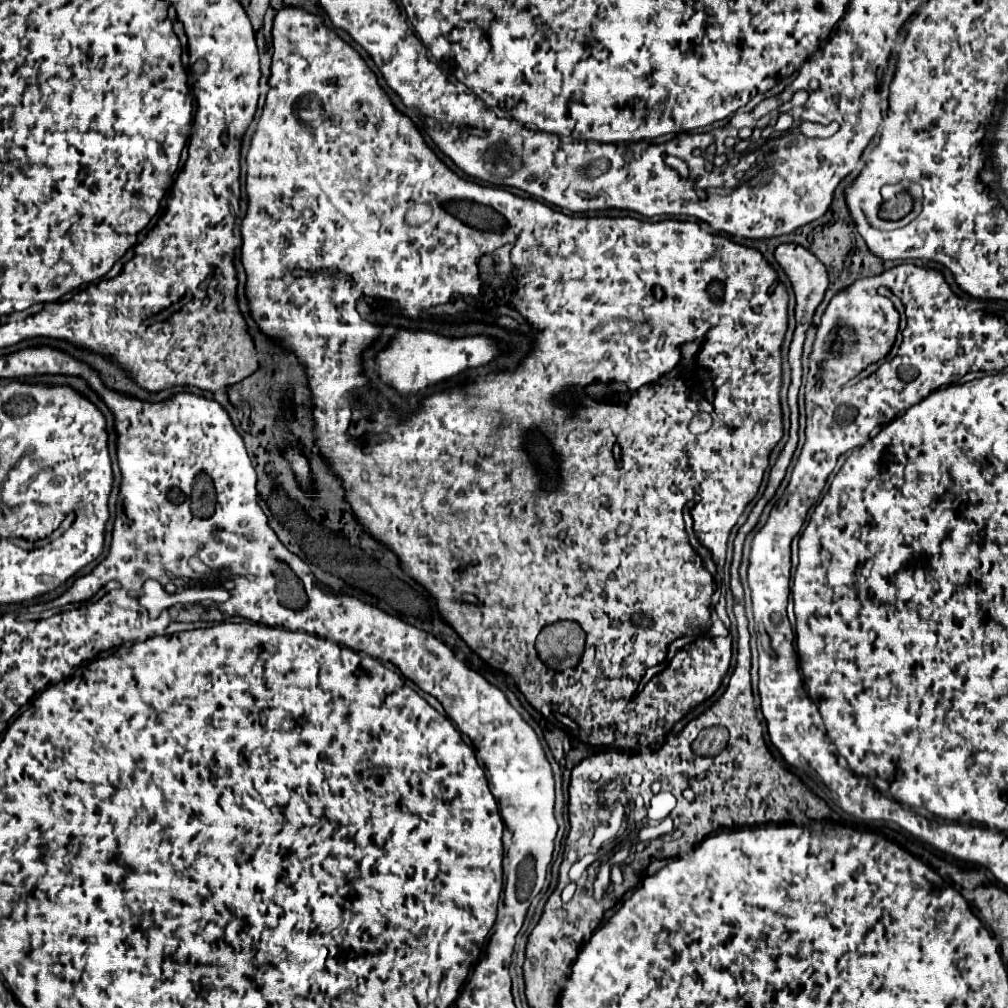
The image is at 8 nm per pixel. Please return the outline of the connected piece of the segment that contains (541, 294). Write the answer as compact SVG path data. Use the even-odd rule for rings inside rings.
M286 7L286 9L278 11L278 15L274 17L272 37L274 37L274 57L272 57L272 75L270 75L270 81L268 81L270 91L268 91L268 95L266 95L266 103L264 103L264 109L262 109L262 119L260 119L260 123L258 123L258 129L256 129L256 133L254 133L254 137L252 137L252 147L250 147L248 157L246 157L246 161L248 161L248 179L246 179L246 191L248 191L248 213L246 213L244 221L242 221L242 265L244 265L246 275L248 275L248 281L246 281L246 295L248 295L248 301L250 301L252 317L256 319L258 327L260 327L266 335L270 335L270 337L274 337L276 341L280 341L280 343L282 343L284 347L288 347L290 351L294 351L296 357L300 359L300 363L302 363L302 365L306 367L306 371L308 371L308 377L310 377L310 389L312 389L312 399L314 399L316 443L318 443L322 455L326 455L326 457L332 461L334 473L342 477L342 481L344 481L344 489L346 489L346 501L350 501L350 507L354 507L354 515L358 515L358 519L362 521L362 525L368 527L370 535L374 535L374 539L378 539L378 541L382 541L386 547L390 547L390 549L398 555L398 559L402 559L402 567L404 567L406 571L410 571L410 575L414 575L414 579L418 579L418 581L430 591L430 595L432 595L432 597L436 599L436 603L438 603L438 609L440 609L444 621L450 623L450 625L458 631L458 635L468 643L468 647L470 647L474 653L478 653L488 665L492 665L492 667L496 667L496 669L504 669L508 675L512 675L514 681L516 681L516 685L520 687L520 691L524 693L524 697L528 699L528 703L530 703L534 709L538 709L538 711L544 713L544 715L558 711L558 713L570 717L570 719L572 719L574 723L578 723L578 727L580 727L580 731L578 731L578 733L580 733L580 739L582 739L584 743L590 743L590 745L596 745L596 747L610 747L610 745L614 745L614 749L620 749L620 751L634 751L634 749L638 749L638 747L648 747L648 745L652 745L652 743L658 741L660 735L662 735L662 733L654 733L654 731L650 729L650 727L660 727L660 715L662 715L662 723L668 721L668 727L674 727L674 723L680 721L680 719L682 719L692 707L696 707L698 703L702 703L706 697L712 697L712 695L714 695L714 691L720 687L722 677L726 675L728 665L730 665L730 655L732 655L732 641L730 641L730 637L712 637L712 639L710 639L710 637L700 637L700 639L696 639L692 645L686 645L684 649L680 649L680 651L672 657L672 661L662 669L662 673L654 675L654 677L642 687L642 691L638 691L640 679L644 677L644 669L648 669L648 667L652 667L652 665L664 661L664 657L667 657L668 645L670 645L674 639L678 639L678 637L682 637L682 635L692 636L694 633L700 631L700 629L694 629L694 627L692 627L690 617L694 615L694 617L698 617L699 619L703 617L704 621L708 621L710 616L710 595L712 595L712 591L714 591L714 581L712 581L712 575L704 569L702 561L694 555L694 551L692 551L692 547L690 547L690 543L688 543L688 537L686 537L686 531L684 531L684 521L682 521L682 509L684 509L684 505L686 505L688 501L694 501L694 511L698 513L698 515L694 517L694 523L698 525L698 527L694 527L694 535L696 535L696 539L698 539L704 547L712 552L712 557L717 564L717 567L720 568L722 566L723 570L726 562L726 541L728 541L730 529L736 525L736 521L738 521L740 513L744 511L744 507L756 497L758 487L760 487L762 477L764 477L764 471L766 471L766 467L768 467L770 451L772 451L772 449L776 447L776 443L782 439L782 409L780 409L782 359L780 359L780 345L782 345L782 339L784 339L784 333L786 333L786 327L788 327L788 294L784 285L778 284L774 287L774 291L770 291L772 285L776 283L777 274L772 267L766 267L768 261L760 255L760 251L756 251L756 249L752 249L752 247L746 247L746 245L738 245L738 243L730 241L730 239L724 237L724 235L710 233L708 229L700 227L700 223L696 223L696 221L668 219L668 221L656 221L656 223L654 223L654 221L638 221L638 219L634 219L634 217L570 217L570 215L566 215L566 213L562 213L562 211L556 211L556 209L552 209L552 207L548 207L548 205L544 205L544 203L540 203L540 201L534 201L534 199L522 199L522 197L518 197L518 195L512 195L512 193L508 193L506 189L492 187L492 185L480 185L480 183L474 183L474 181L466 181L466 179L458 177L458 175L456 175L456 173L454 173L454 171L452 171L442 159L438 159L438 155L430 149L430 145L426 145L426 141L424 141L420 129L412 123L412 119L410 119L408 115L400 113L400 111L392 105L392 101L390 101L390 97L386 95L386 91L378 85L378 77L376 77L376 73L364 63L364 59L358 55L358 51L352 49L348 43L344 43L336 33L332 33L332 31L320 21L320 17L316 17L316 15L312 15L312 13L306 13L306 11L302 11L302 9L296 9L296 7ZM414 203L428 203L428 205L432 205L432 209L434 209L434 215L432 215L430 221L426 221L424 225L408 225L408 223L404 221L406 211L408 211ZM506 243L512 245L512 251L510 251L510 253L512 253L512 263L518 267L518 273L520 273L520 277L522 277L522 287L520 287L518 295L514 295L512 305L524 315L526 323L520 325L517 320L505 315L497 318L496 323L510 331L524 331L524 333L528 333L528 325L534 327L534 329L540 329L540 331L542 331L542 335L538 335L536 347L534 347L534 351L528 355L528 359L526 359L526 361L524 361L514 373L496 373L496 375L488 375L488 377L478 377L478 379L476 379L474 383L470 383L468 387L454 389L454 391L446 391L446 393L436 393L436 395L428 397L428 399L424 401L424 407L422 407L416 415L412 415L410 419L400 421L400 419L396 419L396 415L394 415L390 409L386 409L386 415L378 415L378 423L382 423L382 425L388 427L388 429L384 429L386 435L382 437L382 441L374 443L374 445L370 447L370 451L366 451L364 447L354 445L352 437L360 437L360 435L364 435L364 433L360 433L360 425L358 425L358 421L354 419L354 411L348 407L346 395L352 393L352 389L358 389L358 387L366 385L366 379L360 377L360 371L362 371L362 369L360 369L358 355L360 355L360 351L364 349L364 345L370 343L370 341L374 339L374 331L372 331L370 323L366 323L367 320L362 318L360 313L358 313L358 299L360 299L360 295L374 297L374 299L378 299L378 301L398 303L402 309L430 309L436 307L436 305L448 303L454 295L458 295L458 291L460 291L466 283L478 279L478 277L476 277L476 269L478 269L476 263L478 263L478 259L480 259L482 255L494 253L496 249L504 247ZM736 259L742 259L742 265L736 265L736 263L734 263ZM294 269L324 271L324 273L328 273L328 275L322 275L322 277L302 277L302 275L294 275ZM714 279L718 279L718 281L724 283L724 293L726 293L726 295L724 295L724 299L720 301L722 307L718 307L718 303L712 301L712 297L710 297L708 291L706 291L708 283L714 281ZM298 307L310 307L310 309L328 309L328 307L330 307L330 309L338 309L340 313L318 313L318 311L304 311L304 309L298 309ZM698 337L702 337L702 345L700 345L700 351L696 353L696 371L708 371L708 373L710 373L710 383L712 383L710 387L712 387L712 395L714 395L710 401L704 401L704 399L702 399L700 389L696 389L696 393L692 393L692 395L686 395L686 393L680 395L680 393L674 391L676 387L668 387L668 377L670 377L670 373L676 371L676 369L680 367L680 361L682 361L680 345L682 345L684 341L696 341ZM594 379L604 381L604 383L608 383L608 381L618 381L618 383L626 385L626 389L628 389L626 405L620 405L620 403L602 405L602 403L588 403L588 401L584 401L584 407L580 409L580 413L576 413L576 411L568 411L568 409L564 409L564 407L558 405L556 395L558 395L560 391L564 391L564 387L568 387L568 385L572 385L572 387L588 385L588 383L592 383ZM700 407L712 413L714 423L712 423L712 429L710 429L710 431L700 433L700 435L692 435L692 433L688 431L688 421L690 421L690 417L694 415L694 411L700 409ZM534 427L538 427L542 433L548 435L548 439L552 441L554 451L560 455L560 461L562 461L562 463L560 463L560 473L562 473L562 481L564 481L564 485L560 485L556 491L536 491L536 489L540 489L540 475L538 475L536 467L532 465L530 457L524 453L524 447L522 447L522 445L524 445L524 431L526 431L526 429L534 429ZM464 593L472 593L472 595L476 595L478 601L480 601L480 605L472 605L472 603L462 601L462 595L464 595ZM560 619L572 619L572 621L578 621L578 623L582 625L582 629L586 631L586 649L584 649L584 654L580 659L580 663L578 663L574 669L568 669L568 671L562 671L562 673L558 673L558 671L554 671L554 669L548 669L548 667L540 661L540 657L538 657L538 653L536 653L536 647L534 647L534 641L536 641L538 633L542 631L542 627L548 625L548 623L556 623L556 621L560 621Z

